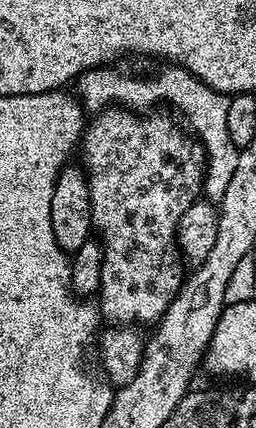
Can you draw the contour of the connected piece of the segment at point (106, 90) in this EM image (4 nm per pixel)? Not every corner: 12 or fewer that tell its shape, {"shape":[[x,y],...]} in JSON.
{"shape":[[168,65],[153,79],[111,66],[75,80],[88,113],[144,113],[162,101],[204,147],[203,194],[219,201],[238,169],[230,98]]}

